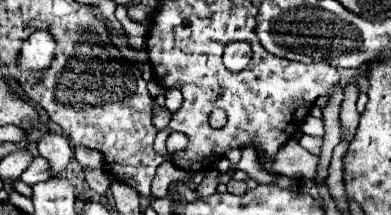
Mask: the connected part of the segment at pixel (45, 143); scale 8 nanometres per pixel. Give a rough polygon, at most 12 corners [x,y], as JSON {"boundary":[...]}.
{"boundary":[[52,131],[38,141],[52,175],[72,159],[68,137]]}

